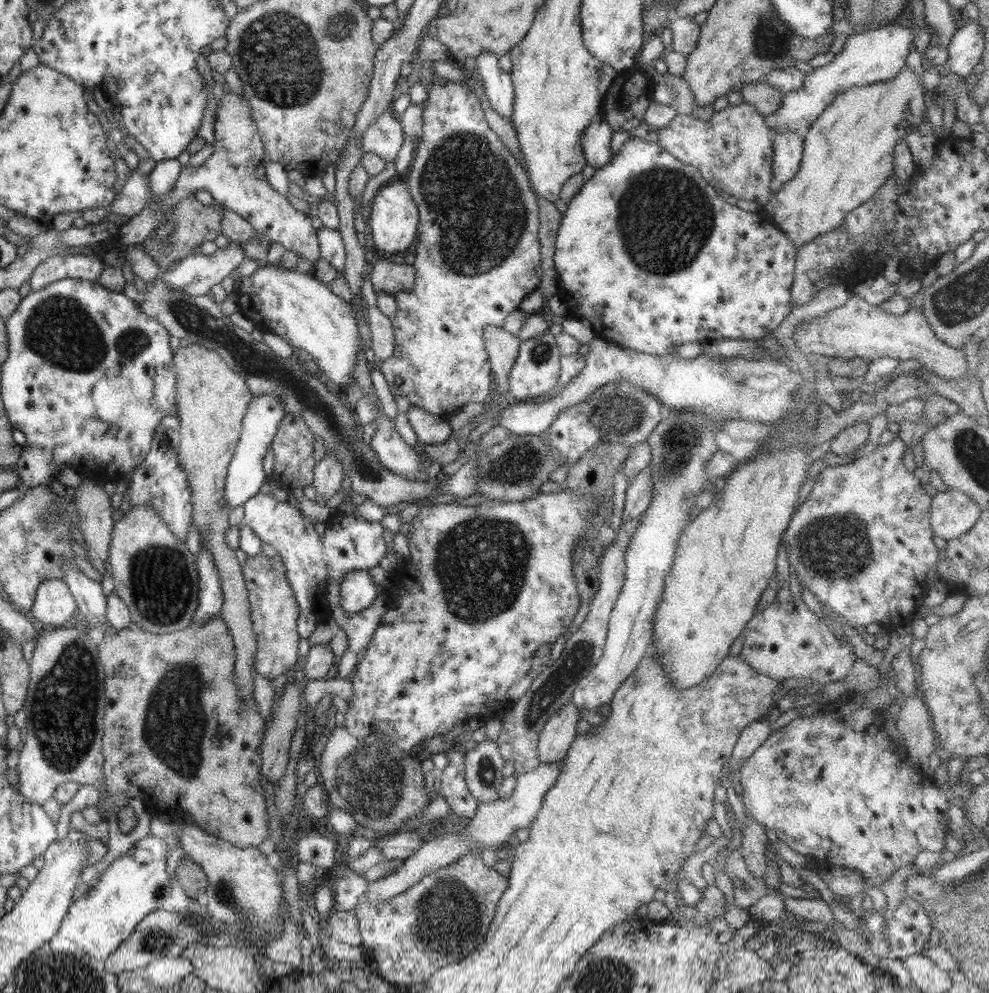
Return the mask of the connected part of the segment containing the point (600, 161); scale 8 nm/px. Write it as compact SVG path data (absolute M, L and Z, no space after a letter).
M602 112L594 116L584 133L581 134L581 145L588 165L595 169L604 166L613 157L610 150L612 138L611 126Z

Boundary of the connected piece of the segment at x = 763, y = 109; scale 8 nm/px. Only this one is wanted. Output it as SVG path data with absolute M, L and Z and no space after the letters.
M750 82L745 84L740 91L744 103L751 104L764 117L780 108L782 92L766 82Z

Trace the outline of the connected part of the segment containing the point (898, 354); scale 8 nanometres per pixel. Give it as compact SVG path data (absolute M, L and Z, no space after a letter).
M851 291L846 303L843 306L834 308L823 315L812 318L804 325L797 327L794 331L794 340L800 352L809 359L812 359L815 354L817 356L838 357L850 360L856 356L868 360L870 362L878 360L884 356L890 356L899 361L919 360L920 364L928 371L936 373L939 377L946 380L952 379L969 379L968 367L963 349L955 349L948 346L945 342L938 340L934 331L930 328L926 317L918 311L918 309L910 306L909 310L900 316L891 315L883 311L882 306L868 304L861 296Z

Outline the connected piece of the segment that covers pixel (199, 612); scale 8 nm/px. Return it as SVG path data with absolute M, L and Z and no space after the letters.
M201 546L202 550L197 552L197 573L199 576L199 593L198 593L198 608L195 612L195 618L191 623L206 622L209 618L220 617L223 607L223 590L214 564L211 552L206 546Z

